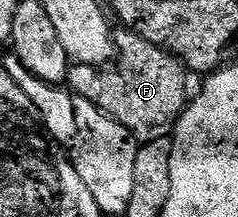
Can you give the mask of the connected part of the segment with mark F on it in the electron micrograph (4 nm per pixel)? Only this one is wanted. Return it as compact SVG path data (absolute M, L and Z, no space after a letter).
M124 29L115 35L116 63L117 67L92 67L82 63L70 66L69 90L126 127L138 144L170 138L187 106L185 64L159 45L151 45L151 41L143 41L143 37Z

